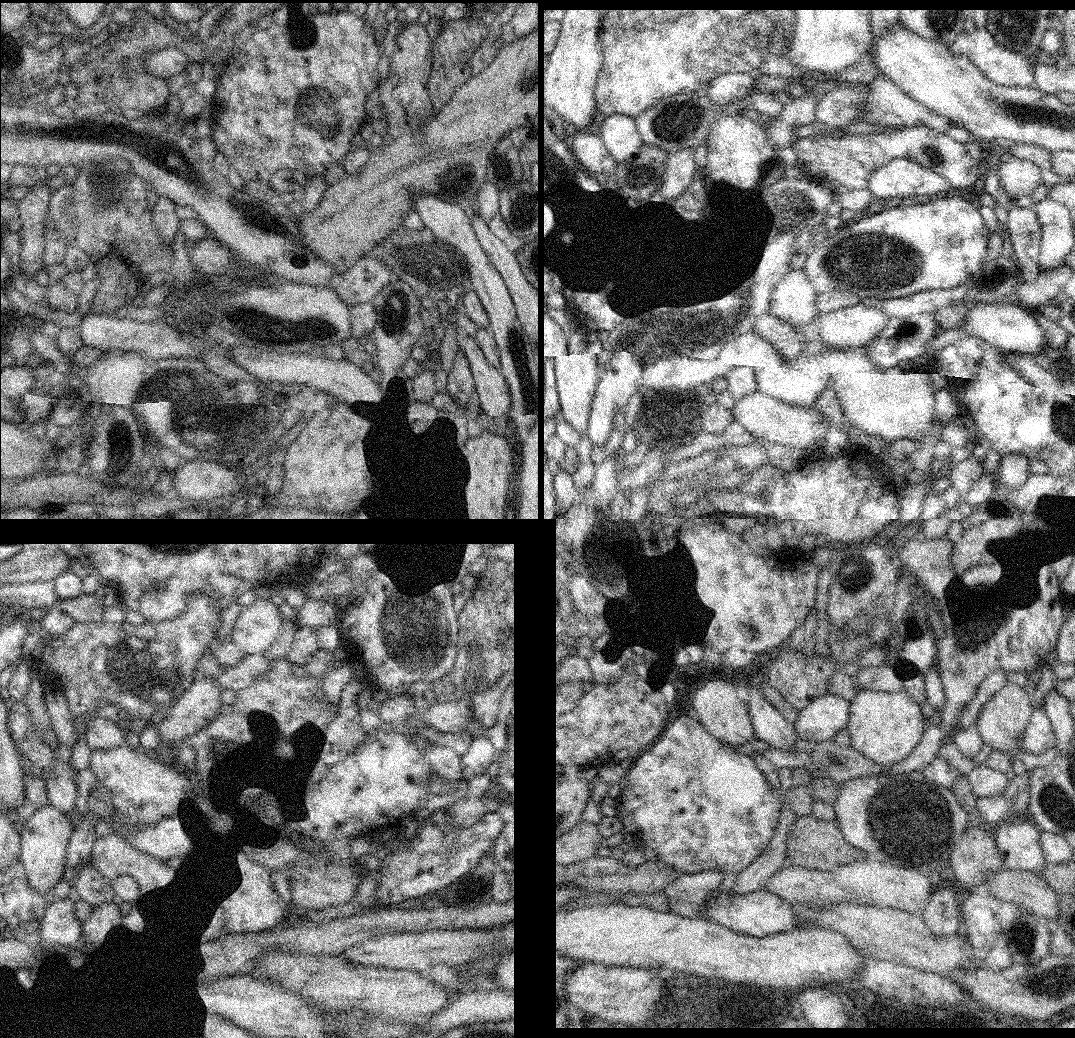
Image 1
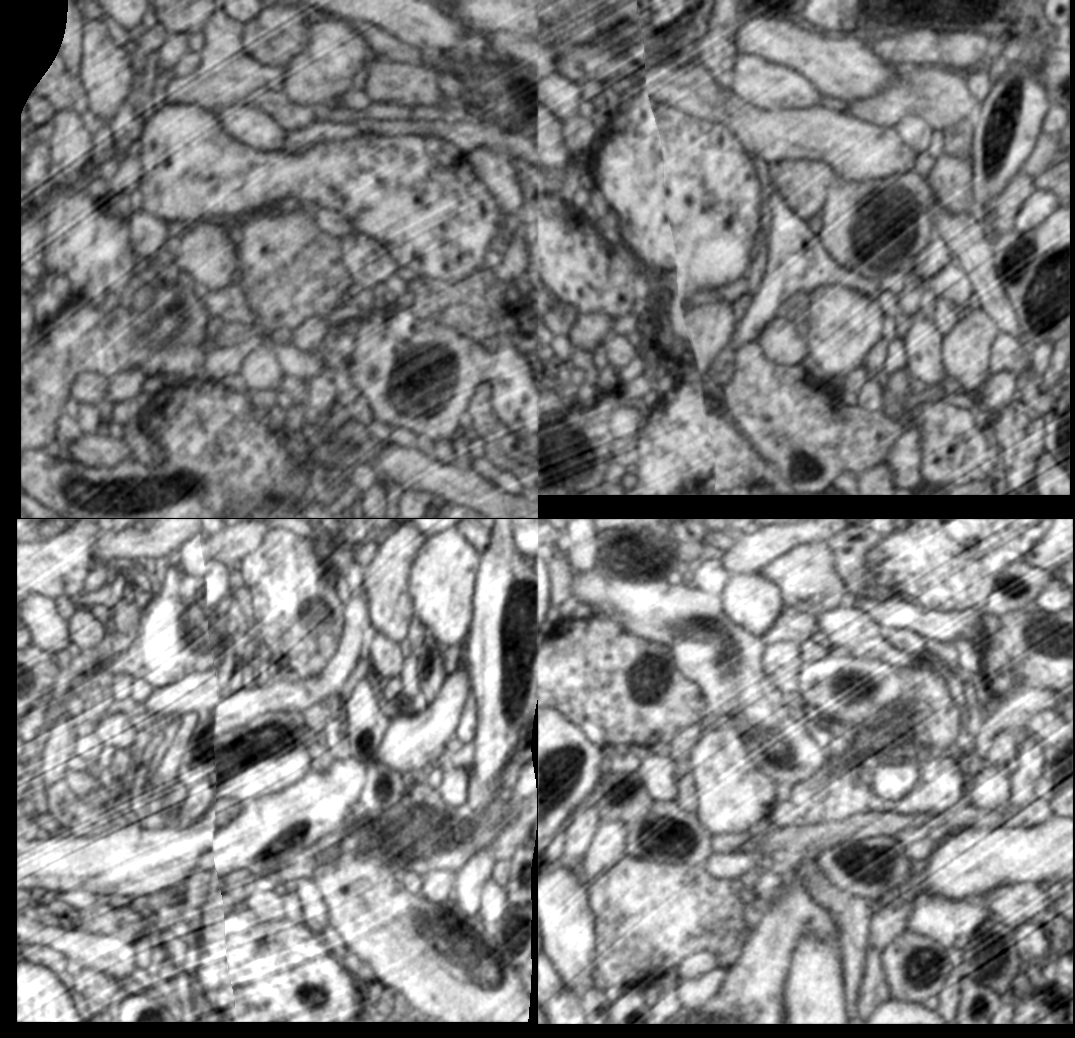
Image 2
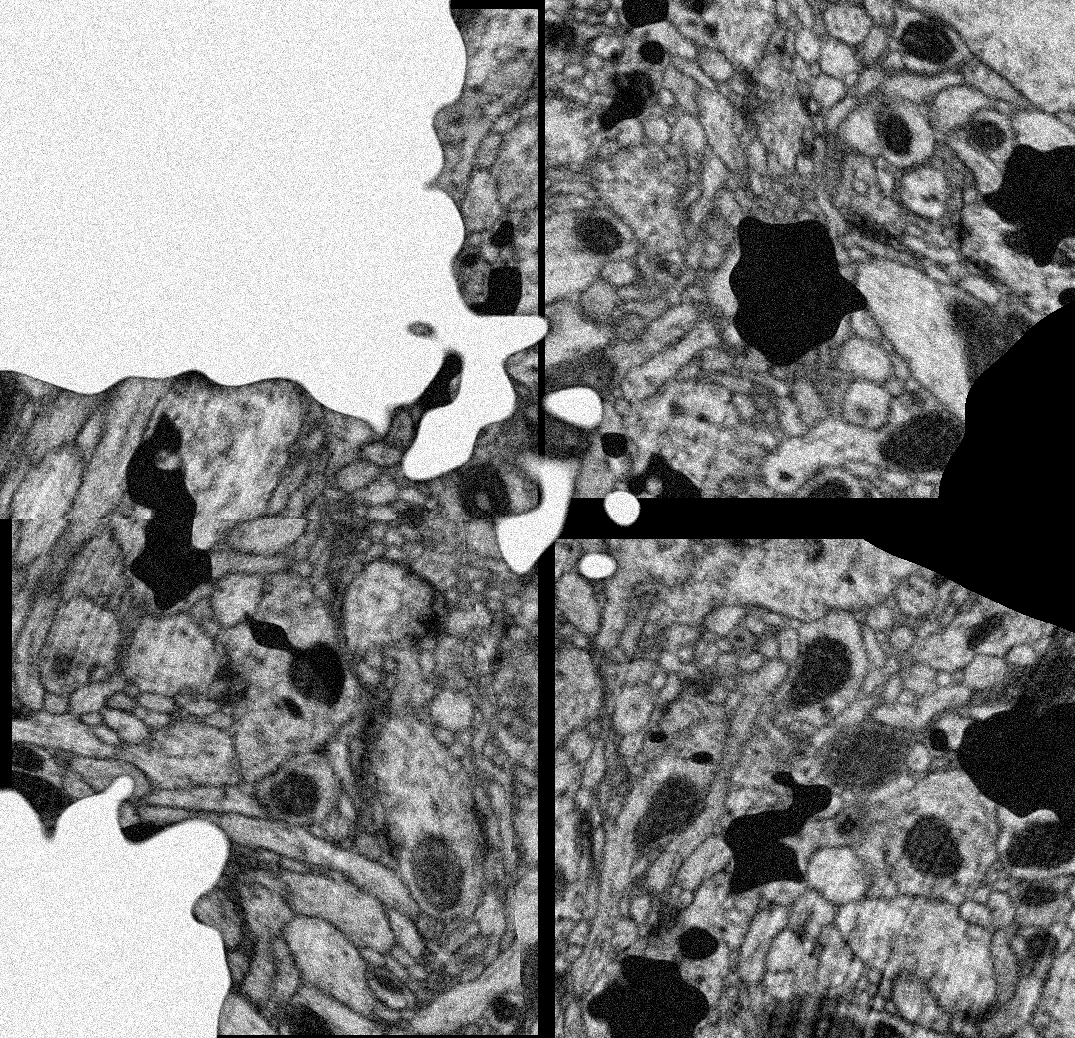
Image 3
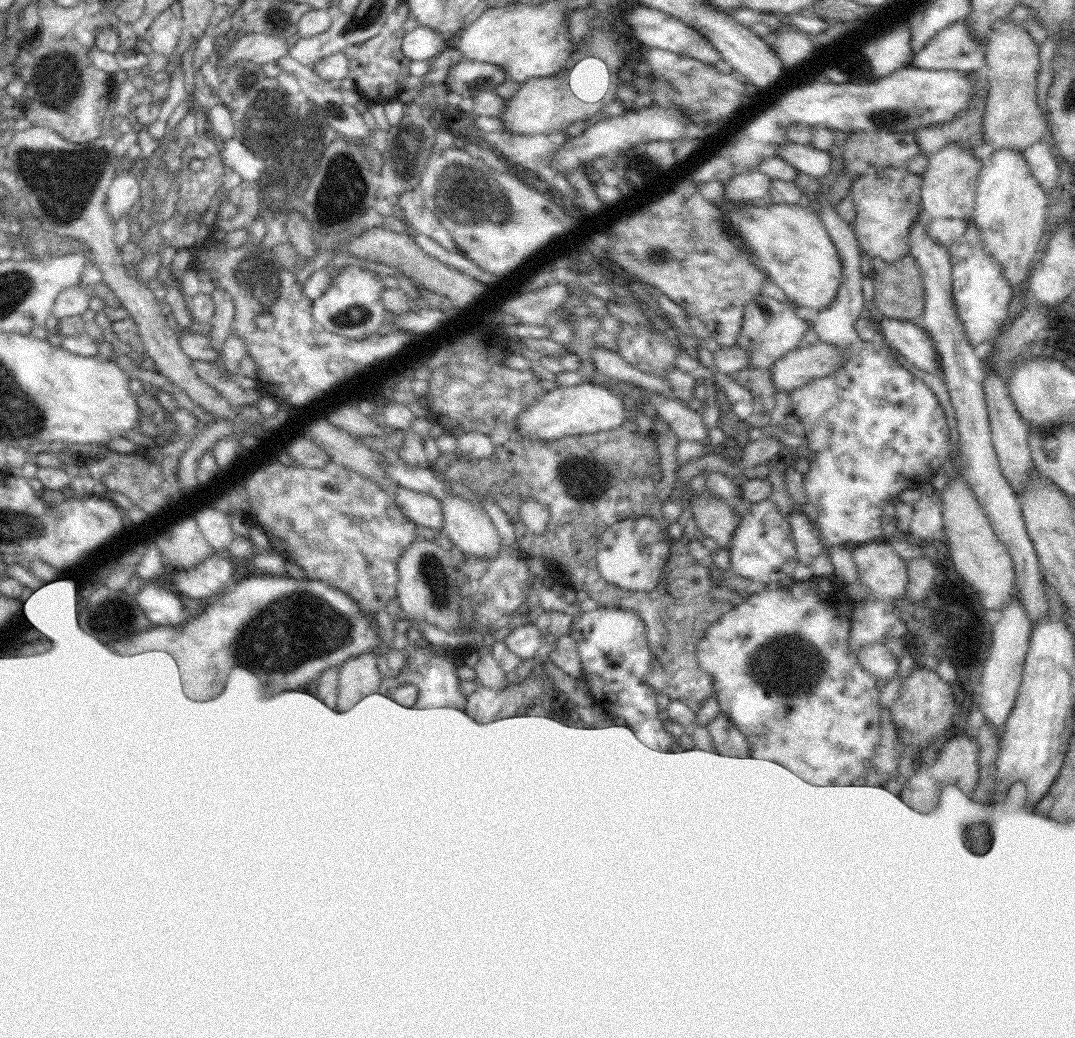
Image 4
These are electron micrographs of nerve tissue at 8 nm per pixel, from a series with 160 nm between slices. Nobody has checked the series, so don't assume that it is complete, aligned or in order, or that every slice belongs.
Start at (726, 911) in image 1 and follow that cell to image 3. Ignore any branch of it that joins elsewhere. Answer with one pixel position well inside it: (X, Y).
(43, 498)

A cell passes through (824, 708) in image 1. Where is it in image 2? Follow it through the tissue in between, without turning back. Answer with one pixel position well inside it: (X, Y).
(778, 341)

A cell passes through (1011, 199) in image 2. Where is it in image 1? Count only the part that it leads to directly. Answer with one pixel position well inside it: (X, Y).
(1017, 843)

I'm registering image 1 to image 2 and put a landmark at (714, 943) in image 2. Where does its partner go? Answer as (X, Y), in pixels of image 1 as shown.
(726, 22)

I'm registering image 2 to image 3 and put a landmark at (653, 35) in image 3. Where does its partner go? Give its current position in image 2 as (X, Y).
(52, 659)

